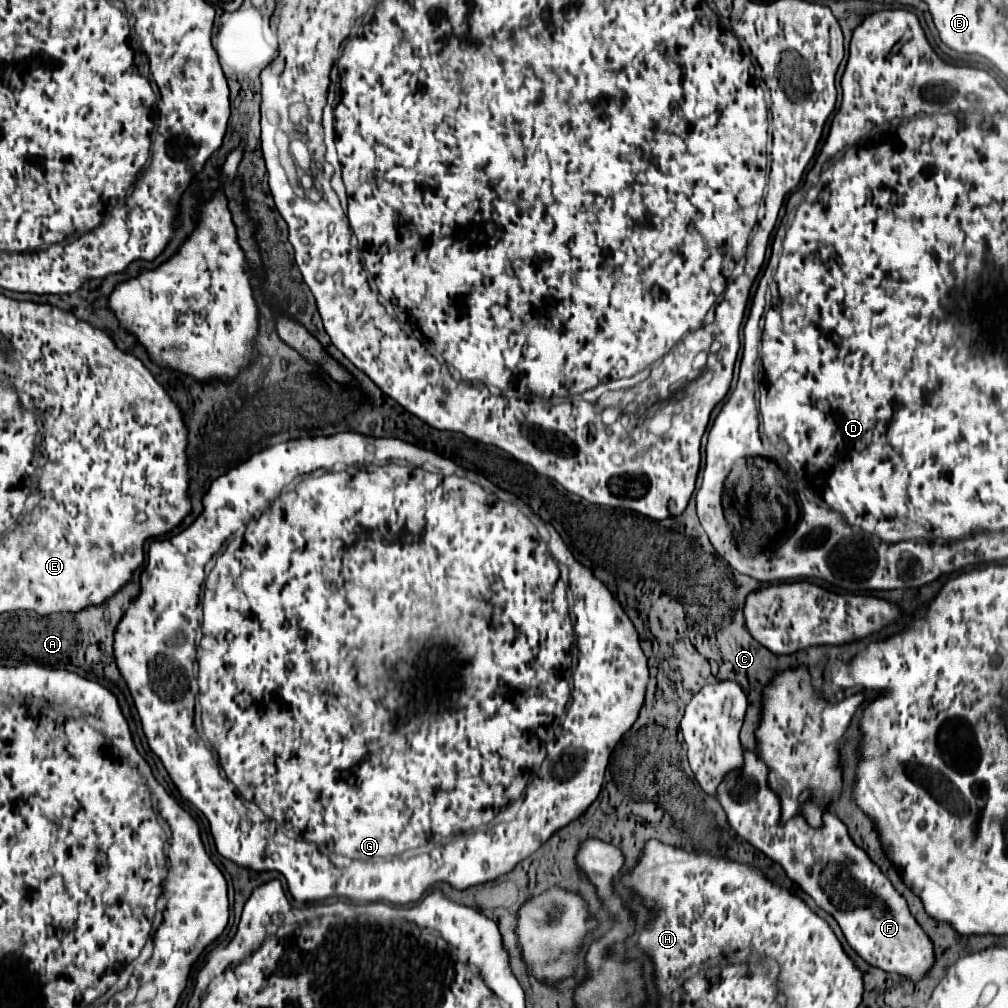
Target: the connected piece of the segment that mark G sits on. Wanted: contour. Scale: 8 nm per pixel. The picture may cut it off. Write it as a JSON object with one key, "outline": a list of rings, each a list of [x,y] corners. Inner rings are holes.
{"outline":[[[347,431],[347,432],[344,432],[344,433],[338,433],[338,435],[334,435],[334,437],[314,437],[314,439],[302,439],[302,441],[288,441],[288,443],[282,443],[282,445],[274,445],[274,449],[266,449],[266,453],[254,453],[254,455],[252,455],[252,457],[250,457],[250,459],[248,459],[248,461],[244,461],[244,463],[242,463],[242,465],[238,465],[238,469],[232,469],[232,471],[230,471],[230,473],[226,473],[226,475],[222,475],[222,477],[218,477],[218,481],[214,481],[214,485],[210,485],[210,489],[208,489],[208,493],[206,493],[206,495],[204,495],[204,499],[202,499],[202,503],[204,503],[204,505],[206,505],[206,507],[204,507],[204,513],[202,513],[202,515],[200,515],[200,517],[198,517],[198,519],[196,519],[196,521],[194,521],[194,523],[192,523],[192,525],[190,525],[190,527],[186,527],[186,529],[184,529],[184,531],[180,531],[180,533],[178,533],[178,535],[172,535],[172,537],[168,537],[168,539],[162,539],[162,541],[152,541],[152,543],[150,543],[150,549],[148,549],[148,565],[146,565],[146,569],[144,569],[144,571],[142,571],[142,575],[140,575],[140,585],[142,585],[142,589],[140,589],[140,597],[138,597],[138,599],[136,599],[136,601],[134,601],[134,603],[132,603],[132,605],[130,605],[130,607],[128,607],[128,611],[126,611],[126,615],[124,615],[124,617],[122,617],[122,623],[118,623],[118,629],[116,629],[116,635],[114,635],[114,653],[116,653],[116,665],[118,665],[118,669],[120,669],[120,673],[122,673],[122,677],[124,677],[124,679],[126,679],[126,683],[128,683],[128,689],[130,689],[130,695],[132,695],[132,699],[134,699],[134,705],[136,705],[136,711],[138,711],[138,715],[140,715],[140,721],[142,721],[142,727],[144,727],[144,735],[146,735],[146,737],[148,737],[148,745],[150,745],[150,749],[152,749],[152,751],[154,751],[154,753],[156,753],[156,755],[158,755],[158,757],[160,757],[160,761],[162,761],[162,763],[164,763],[164,767],[166,767],[166,771],[168,771],[168,775],[170,775],[170,777],[172,777],[172,781],[174,781],[174,785],[176,785],[176,787],[178,787],[178,791],[180,791],[180,795],[182,795],[182,797],[184,797],[184,799],[186,799],[186,801],[190,801],[190,803],[192,803],[192,805],[194,805],[194,807],[196,807],[196,809],[200,809],[200,811],[202,811],[202,813],[204,813],[204,815],[206,815],[206,819],[208,819],[208,823],[210,823],[210,831],[212,831],[212,837],[214,837],[214,843],[216,843],[216,849],[218,849],[218,853],[220,853],[220,855],[222,855],[222,857],[226,857],[226,859],[230,859],[230,861],[234,861],[234,863],[236,863],[236,865],[240,865],[240,867],[248,867],[248,869],[254,869],[254,871],[278,871],[278,873],[282,873],[282,875],[284,875],[284,877],[286,877],[286,885],[288,885],[288,891],[290,891],[290,895],[292,895],[292,897],[294,897],[294,899],[296,899],[296,901],[298,901],[298,903],[312,903],[312,901],[322,901],[322,899],[328,899],[328,897],[332,897],[332,895],[334,895],[334,885],[336,885],[336,883],[338,883],[338,881],[340,881],[340,895],[342,895],[342,897],[348,897],[348,899],[352,899],[352,901],[360,901],[360,903],[368,903],[368,901],[388,901],[388,903],[400,903],[400,905],[404,905],[404,903],[414,903],[414,901],[418,901],[418,899],[420,899],[420,897],[422,897],[422,893],[424,893],[424,891],[426,891],[426,889],[428,889],[428,887],[430,887],[430,885],[434,885],[434,883],[442,883],[442,881],[446,881],[446,883],[450,883],[450,885],[452,885],[452,887],[456,887],[456,889],[468,889],[468,887],[472,887],[472,885],[480,885],[480,883],[486,883],[486,881],[492,881],[492,879],[496,879],[496,877],[500,877],[500,875],[504,875],[504,873],[508,873],[508,871],[512,871],[512,869],[514,869],[514,865],[516,865],[516,863],[520,863],[520,861],[522,861],[522,859],[526,859],[526,857],[528,857],[528,855],[532,855],[532,853],[534,853],[534,851],[536,851],[536,849],[538,849],[538,847],[540,847],[540,845],[542,845],[542,843],[546,843],[546,841],[548,841],[548,839],[550,839],[550,837],[552,837],[552,835],[554,835],[554,833],[556,833],[556,831],[558,831],[558,829],[562,829],[562,827],[566,827],[566,825],[568,825],[568,823],[570,823],[570,821],[574,821],[574,819],[576,819],[576,817],[580,817],[580,815],[582,815],[582,813],[584,813],[584,811],[586,811],[586,809],[588,809],[588,807],[590,807],[590,803],[592,803],[592,801],[594,801],[594,799],[596,799],[596,797],[598,797],[598,793],[600,793],[600,787],[602,787],[602,781],[604,781],[604,771],[606,771],[606,765],[608,765],[608,759],[610,759],[610,753],[612,753],[612,749],[614,749],[614,747],[616,747],[616,743],[618,743],[618,741],[620,741],[620,739],[622,739],[622,735],[624,735],[624,733],[626,733],[626,731],[628,731],[628,729],[630,729],[630,727],[632,727],[632,725],[634,725],[634,721],[636,721],[636,717],[638,717],[638,711],[640,711],[640,707],[642,707],[642,703],[644,703],[644,691],[646,691],[646,677],[648,677],[648,667],[646,667],[646,657],[644,657],[644,653],[642,653],[642,649],[640,649],[640,641],[638,641],[638,633],[636,633],[636,629],[634,629],[634,625],[630,625],[630,619],[628,619],[628,617],[626,617],[626,613],[624,613],[624,611],[622,611],[622,607],[620,607],[620,605],[618,605],[618,601],[614,601],[614,597],[612,597],[612,593],[610,593],[610,591],[608,591],[608,589],[606,589],[606,587],[604,587],[604,585],[602,585],[602,583],[600,583],[600,581],[598,581],[598,579],[596,579],[596,577],[594,577],[594,575],[592,575],[592,573],[590,573],[590,571],[586,571],[586,569],[584,569],[584,567],[582,567],[582,565],[578,565],[578,561],[576,561],[576,559],[575,559],[575,558],[574,558],[574,557],[572,557],[572,553],[570,553],[570,551],[568,551],[568,547],[567,547],[567,546],[566,546],[566,544],[565,544],[565,543],[562,543],[562,539],[561,539],[561,537],[560,537],[560,536],[559,536],[559,535],[558,535],[558,533],[557,533],[557,532],[555,532],[555,531],[554,531],[554,532],[552,532],[552,533],[551,533],[551,538],[550,538],[550,541],[549,541],[549,543],[548,543],[548,547],[546,547],[546,543],[542,543],[542,539],[540,539],[540,537],[538,537],[538,533],[536,533],[536,527],[534,527],[534,525],[533,525],[533,523],[535,523],[535,520],[534,520],[534,518],[535,518],[535,515],[536,515],[536,514],[534,514],[534,513],[533,513],[533,512],[532,512],[532,510],[531,510],[531,508],[530,508],[530,507],[529,507],[529,506],[528,506],[528,505],[527,505],[527,504],[526,504],[526,503],[524,503],[524,502],[523,502],[523,501],[522,501],[522,500],[521,500],[521,499],[520,499],[520,498],[518,498],[518,497],[516,497],[516,496],[515,496],[515,495],[514,495],[514,494],[512,494],[512,493],[510,493],[510,492],[508,492],[508,491],[505,491],[505,490],[503,490],[503,489],[502,489],[502,490],[498,490],[498,493],[500,493],[500,494],[501,494],[501,491],[502,491],[502,499],[498,499],[498,496],[497,496],[497,495],[496,495],[496,494],[495,494],[495,493],[490,493],[490,492],[488,492],[488,491],[487,491],[487,490],[485,490],[485,489],[484,489],[484,488],[483,488],[483,487],[480,487],[480,485],[479,485],[479,484],[478,484],[478,478],[479,478],[479,476],[480,476],[480,475],[479,475],[479,474],[478,474],[478,473],[475,473],[475,472],[473,472],[473,471],[469,471],[469,470],[466,470],[466,469],[464,469],[464,468],[463,468],[463,467],[461,467],[461,466],[459,466],[459,465],[457,465],[457,464],[456,464],[456,463],[455,463],[455,462],[454,462],[454,461],[453,461],[453,460],[451,460],[451,459],[448,459],[448,458],[445,458],[445,457],[444,457],[444,459],[446,459],[446,461],[450,461],[450,463],[452,463],[452,473],[454,473],[454,475],[448,475],[448,477],[446,477],[446,475],[442,475],[442,473],[432,473],[432,471],[424,471],[424,469],[422,469],[422,465],[424,465],[424,463],[426,463],[426,457],[430,457],[430,453],[435,453],[435,452],[433,452],[433,451],[430,451],[430,450],[427,450],[427,449],[424,449],[424,448],[423,448],[423,447],[420,447],[420,446],[418,446],[418,445],[414,445],[414,444],[412,444],[412,443],[408,443],[408,442],[406,442],[406,441],[403,441],[403,440],[400,440],[400,439],[395,439],[395,438],[386,438],[386,437],[383,437],[383,438],[375,438],[375,437],[369,437],[369,436],[366,436],[366,435],[360,435],[360,433],[352,433],[352,432],[351,432],[351,431]],[[296,475],[310,475],[310,477],[302,477],[302,481],[298,481],[298,483],[296,483],[296,485],[292,485],[292,483],[290,483],[290,479],[294,479],[294,477],[296,477]],[[272,501],[274,501],[274,505],[270,505],[270,509],[266,509],[266,513],[262,513],[262,515],[260,515],[260,517],[258,517],[258,519],[254,519],[254,513],[258,513],[258,509],[262,509],[262,507],[264,507],[264,505],[266,505],[266,503],[272,503]],[[242,525],[246,525],[246,531],[244,531],[244,535],[240,535],[240,537],[236,537],[236,539],[232,539],[232,541],[230,541],[230,543],[228,543],[228,547],[226,547],[226,551],[224,551],[224,553],[222,553],[222,555],[218,555],[218,559],[216,559],[216,567],[214,567],[214,569],[212,569],[212,573],[210,573],[210,575],[208,575],[208,576],[207,576],[207,578],[206,578],[206,574],[205,574],[205,571],[204,571],[204,568],[205,568],[205,565],[206,565],[206,561],[210,561],[210,557],[212,557],[212,555],[214,555],[214,553],[218,553],[218,551],[220,551],[220,547],[222,547],[222,545],[224,545],[224,543],[225,543],[225,542],[226,542],[226,541],[227,541],[227,540],[228,540],[228,537],[230,537],[230,535],[232,535],[232,533],[234,533],[234,531],[236,531],[236,529],[240,529],[240,527],[242,527]],[[550,555],[552,555],[552,557],[554,557],[554,559],[556,559],[556,561],[558,561],[558,563],[562,563],[562,565],[566,565],[566,567],[568,567],[568,579],[570,579],[570,591],[572,591],[572,595],[574,595],[574,631],[572,631],[572,621],[570,621],[570,611],[568,611],[568,603],[566,603],[566,585],[564,585],[564,583],[558,583],[558,579],[560,579],[560,573],[558,573],[558,565],[556,565],[556,561],[554,561],[554,559],[552,559],[552,557],[550,557]],[[203,583],[204,583],[204,584],[205,584],[205,590],[204,590],[204,592],[206,592],[206,593],[205,593],[205,595],[204,595],[204,598],[203,598],[203,600],[202,600],[202,608],[203,608],[203,622],[202,622],[202,624],[201,624],[201,629],[202,629],[202,633],[204,633],[204,637],[202,637],[202,641],[200,641],[200,651],[198,651],[198,665],[200,665],[200,671],[198,671],[198,685],[200,685],[200,705],[202,705],[202,725],[204,725],[204,737],[206,737],[206,739],[208,739],[208,743],[210,743],[210,745],[212,745],[212,749],[214,749],[214,751],[216,751],[216,753],[218,753],[218,757],[220,757],[220,765],[222,765],[222,769],[224,769],[224,771],[226,771],[226,777],[228,777],[228,779],[230,779],[230,781],[232,781],[232,783],[234,783],[234,785],[236,785],[236,789],[238,789],[238,791],[240,791],[240,795],[242,795],[242,797],[244,797],[244,799],[246,799],[246,801],[252,801],[252,803],[254,803],[254,805],[256,805],[256,807],[258,807],[258,809],[260,809],[260,811],[258,811],[258,809],[256,809],[256,811],[250,811],[250,809],[246,809],[246,807],[244,807],[244,803],[242,803],[242,799],[240,799],[240,797],[238,797],[238,791],[236,791],[236,789],[234,789],[234,785],[230,785],[230,781],[228,781],[228,779],[222,779],[222,777],[220,777],[220,773],[218,773],[218,763],[216,763],[216,761],[214,761],[214,757],[212,757],[212,751],[210,751],[210,749],[208,749],[208,747],[206,747],[206,743],[204,743],[204,739],[202,739],[202,737],[200,737],[200,735],[198,735],[198,731],[196,731],[196,727],[194,727],[194,697],[196,697],[196,695],[198,695],[198,685],[196,685],[196,677],[194,677],[194,673],[192,673],[192,665],[194,665],[194,661],[196,661],[196,643],[194,643],[194,637],[196,637],[196,607],[198,607],[198,604],[199,604],[199,601],[200,601],[200,595],[201,595],[201,593],[202,593],[202,586],[203,586]],[[574,633],[576,633],[576,641],[578,641],[578,645],[576,645],[576,647],[578,647],[578,667],[576,667],[576,671],[574,671],[574,689],[572,689],[572,695],[570,695],[570,681],[572,681],[572,655],[570,655],[570,649],[572,649],[572,641],[574,641]],[[564,705],[566,705],[566,717],[564,717],[564,721],[562,721],[562,725],[560,725],[560,731],[558,731],[558,735],[556,735],[556,733],[554,733],[554,735],[552,735],[552,737],[550,737],[550,739],[552,739],[552,743],[550,743],[550,749],[546,749],[546,737],[548,737],[548,729],[550,729],[550,727],[552,727],[552,723],[556,723],[556,721],[558,721],[558,717],[560,717],[560,715],[562,715],[562,711],[564,711]],[[378,747],[380,747],[380,749],[382,749],[382,753],[384,753],[384,757],[382,757],[382,755],[378,755],[378,753],[376,753],[376,751],[378,751]],[[522,793],[524,793],[524,799],[522,799],[522,803],[520,803],[520,805],[518,805],[518,811],[516,811],[516,815],[514,815],[514,817],[512,817],[512,819],[502,819],[502,821],[500,821],[500,823],[492,823],[492,819],[494,819],[494,817],[496,817],[496,813],[498,813],[498,811],[502,811],[502,809],[506,809],[506,805],[508,805],[508,803],[510,803],[510,801],[516,801],[516,799],[520,799],[520,797],[522,797]],[[444,837],[450,837],[450,841],[448,841],[448,843],[446,843],[446,845],[440,845],[440,841],[442,841],[442,839],[444,839]],[[430,843],[436,843],[436,847],[434,847],[434,849],[430,849],[430,851],[428,851],[428,853],[422,853],[422,855],[414,855],[414,857],[406,857],[406,859],[396,859],[396,857],[398,857],[398,855],[400,855],[400,853],[404,853],[404,851],[408,851],[408,849],[416,849],[416,847],[422,847],[422,845],[430,845]]]}

